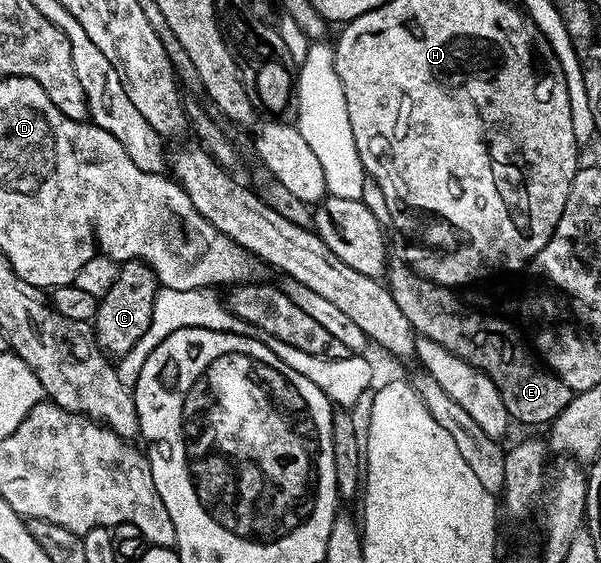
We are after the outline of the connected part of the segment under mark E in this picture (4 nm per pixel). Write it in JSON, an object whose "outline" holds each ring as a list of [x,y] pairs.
{"outline":[[[400,263],[388,269],[387,283],[399,310],[407,314],[407,322],[411,322],[414,333],[431,342],[439,342],[439,346],[451,350],[451,354],[489,375],[516,423],[518,420],[521,424],[552,424],[575,394],[548,367],[540,363],[525,364],[525,348],[516,330],[509,325],[510,321],[466,306],[456,296],[456,291],[431,282],[413,271],[408,263]]]}

